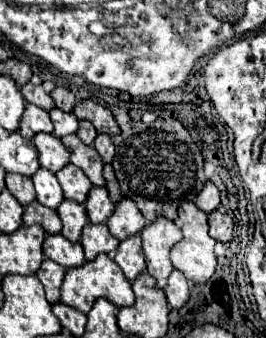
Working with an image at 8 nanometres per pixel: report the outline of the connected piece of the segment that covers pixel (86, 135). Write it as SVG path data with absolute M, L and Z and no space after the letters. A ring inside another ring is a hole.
M79 120L79 130L77 130L77 136L85 142L85 144L93 144L93 138L97 136L97 130L95 130L95 126L91 124L91 122L87 122L87 120Z

